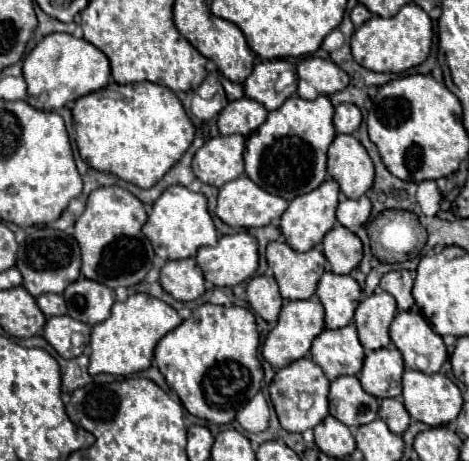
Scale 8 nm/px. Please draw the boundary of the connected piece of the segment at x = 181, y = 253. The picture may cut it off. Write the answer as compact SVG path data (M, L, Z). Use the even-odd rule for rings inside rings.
M170 185L158 201L152 205L152 213L142 227L142 233L150 239L154 251L164 261L168 259L186 259L194 257L198 247L214 245L218 241L216 227L208 213L206 197L202 193L194 193L182 185Z

